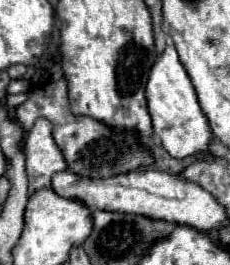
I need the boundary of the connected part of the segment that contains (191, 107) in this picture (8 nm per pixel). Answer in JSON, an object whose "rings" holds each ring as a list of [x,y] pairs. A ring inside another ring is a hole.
{"rings":[[[167,44],[163,54],[155,60],[155,64],[149,70],[149,80],[145,86],[147,96],[147,108],[149,116],[153,120],[153,132],[161,138],[163,148],[173,158],[185,158],[191,154],[205,154],[211,138],[211,130],[207,126],[207,118],[199,106],[195,88],[191,86],[191,80],[187,72],[183,70],[183,64],[179,62],[177,50],[173,44]]]}

